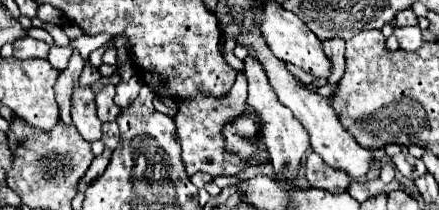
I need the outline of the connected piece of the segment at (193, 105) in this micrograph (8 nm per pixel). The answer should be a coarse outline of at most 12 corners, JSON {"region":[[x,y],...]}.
{"region":[[243,73],[225,97],[177,101],[175,137],[189,177],[237,175],[269,161],[259,135],[251,159],[225,149],[223,129],[247,109]]}

